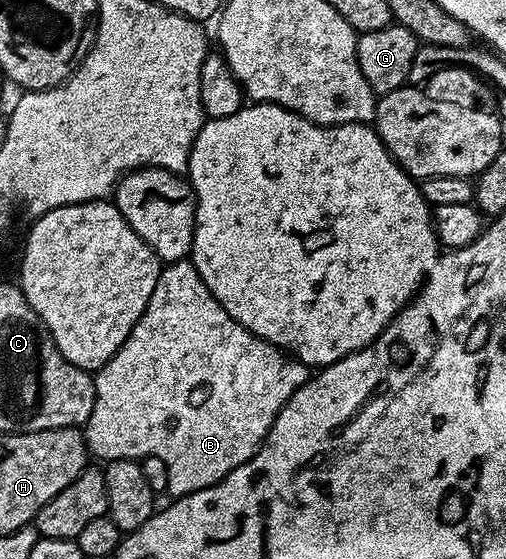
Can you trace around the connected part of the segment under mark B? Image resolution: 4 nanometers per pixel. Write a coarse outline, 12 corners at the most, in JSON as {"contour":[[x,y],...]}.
{"contour":[[193,263],[95,372],[89,452],[214,486],[310,378]]}

